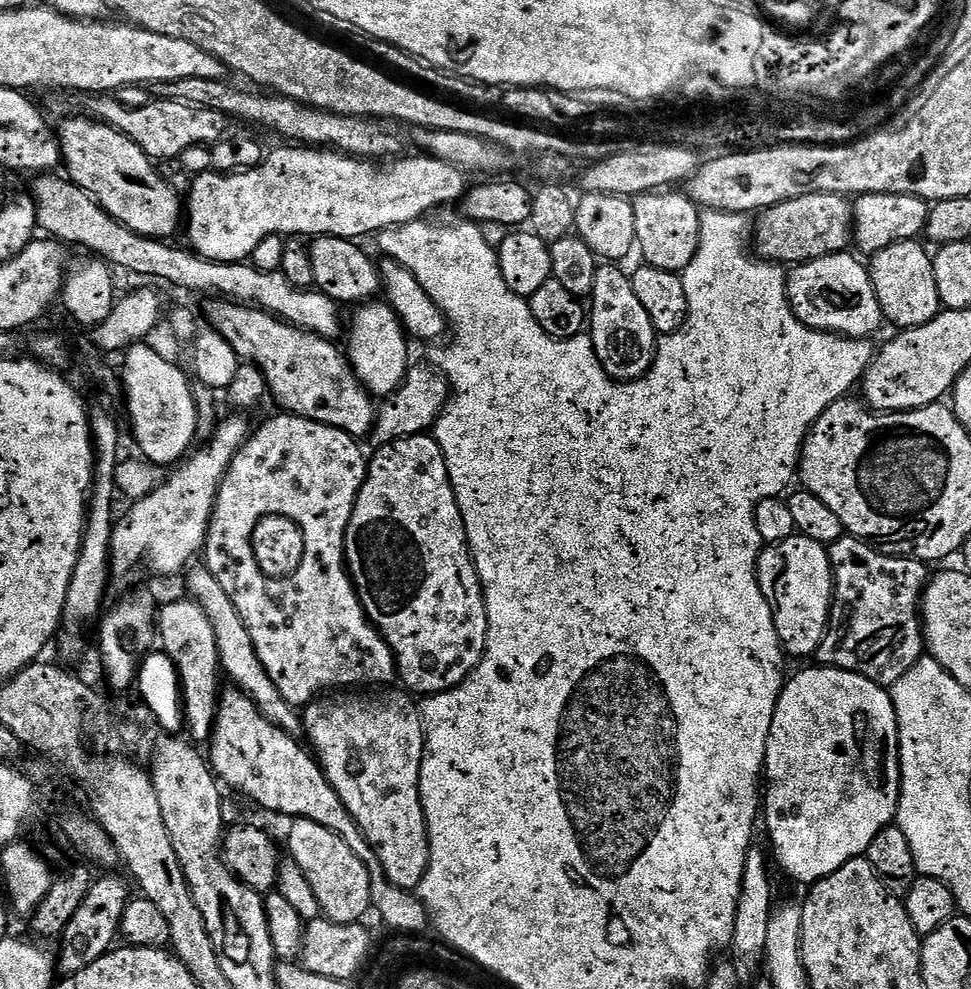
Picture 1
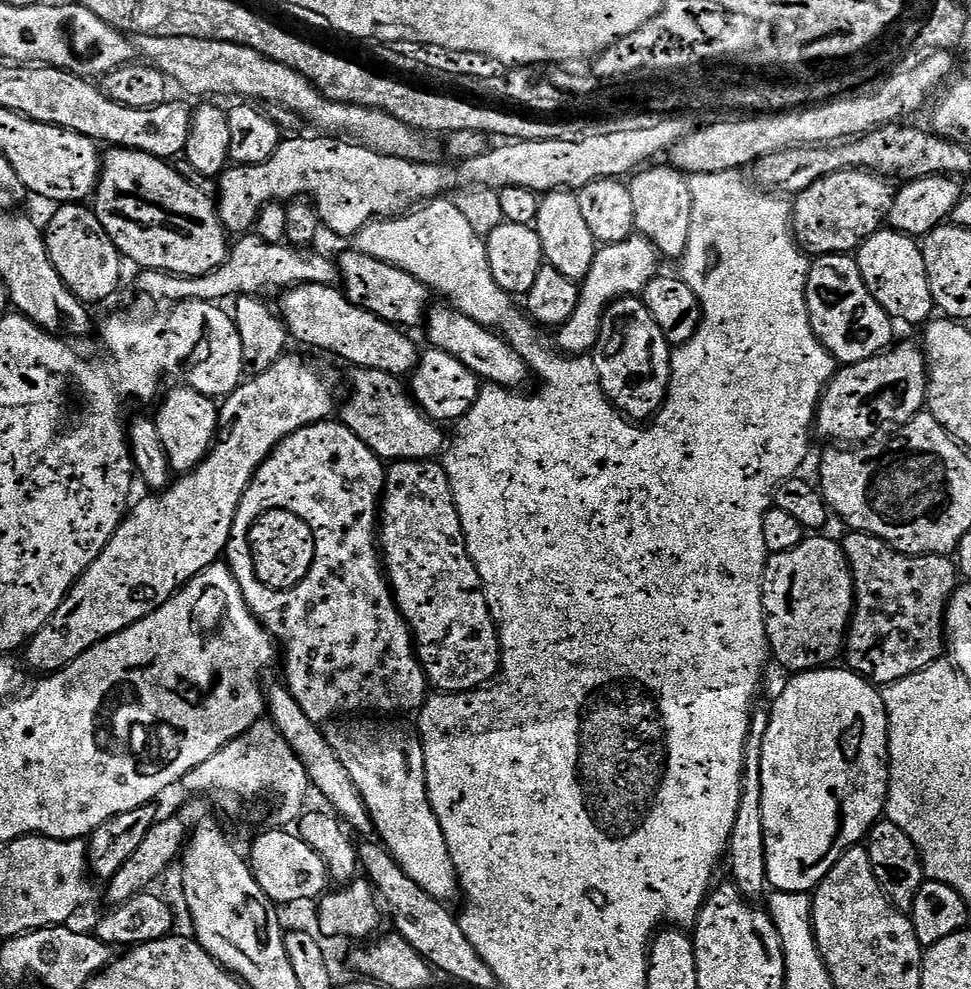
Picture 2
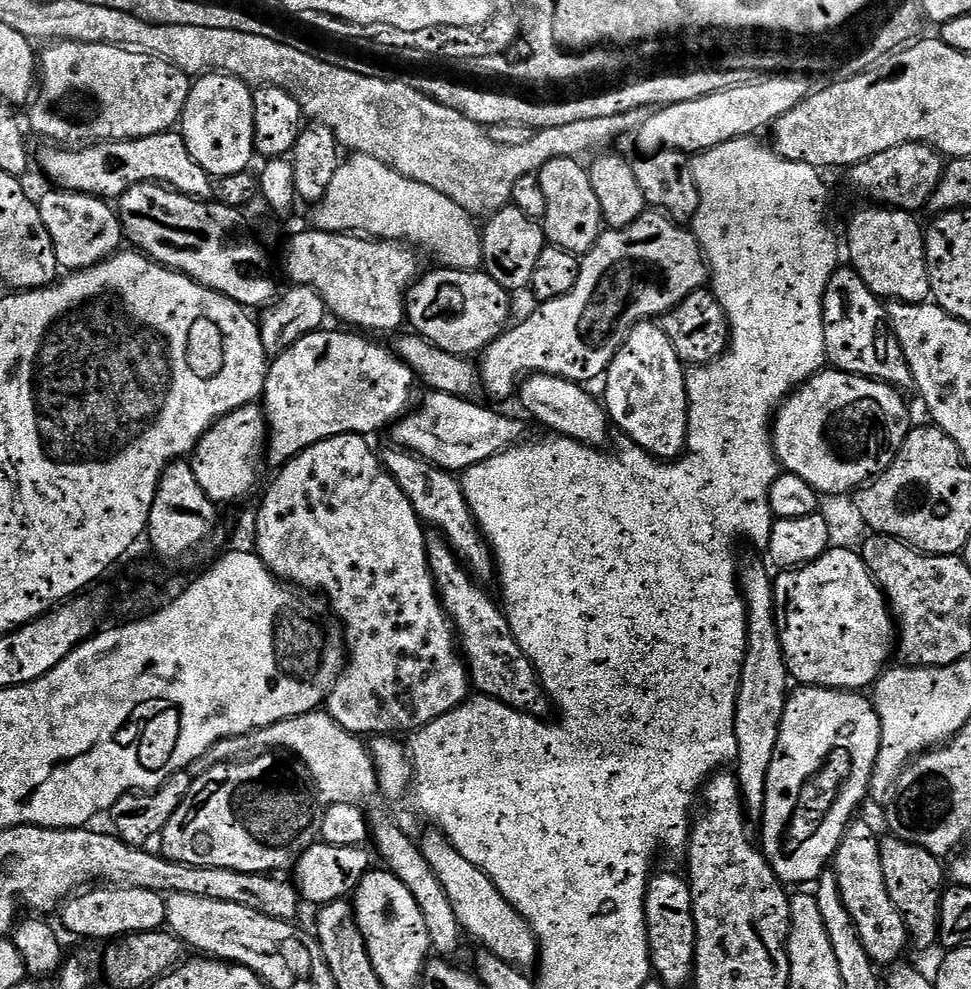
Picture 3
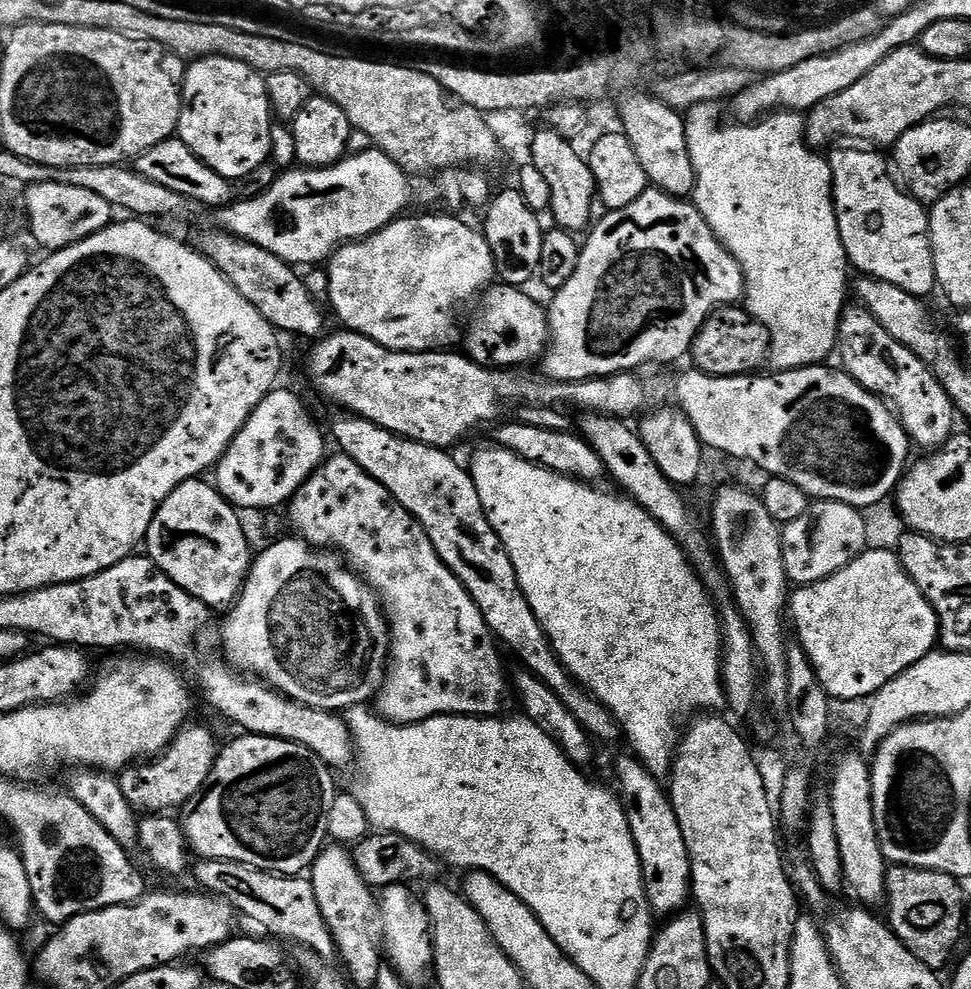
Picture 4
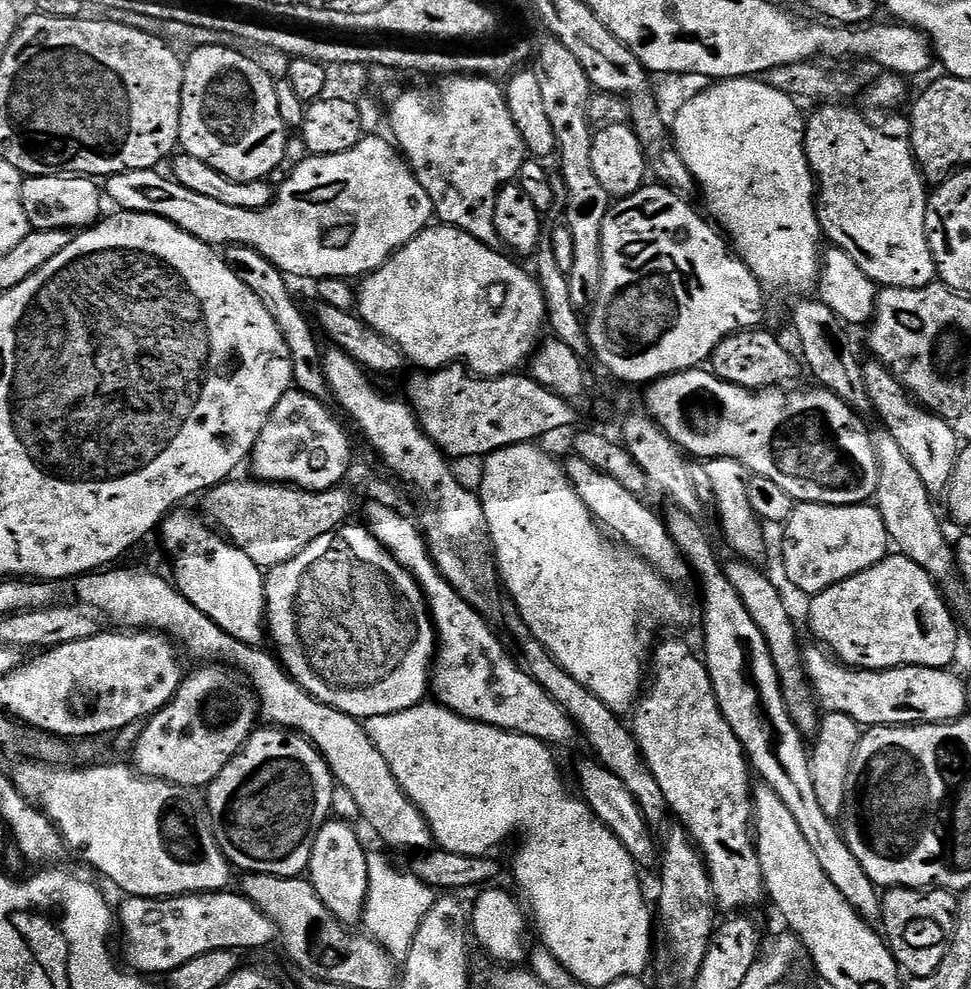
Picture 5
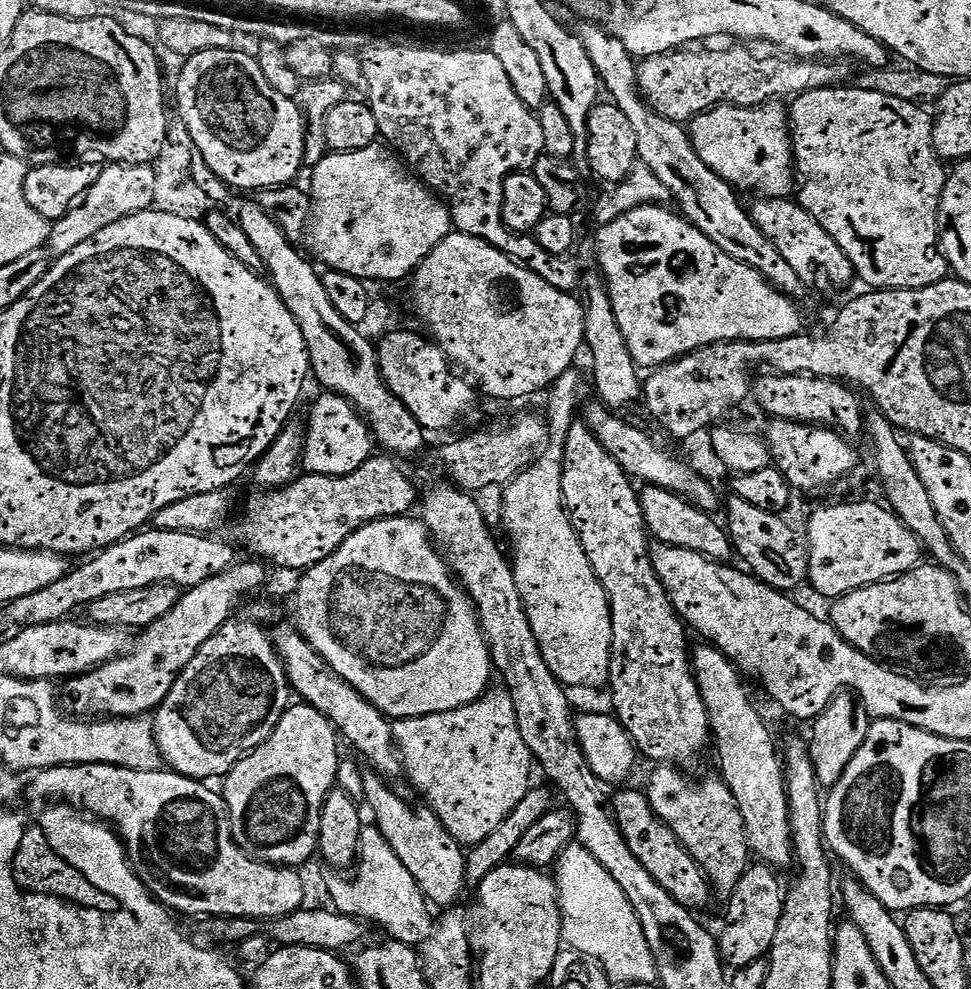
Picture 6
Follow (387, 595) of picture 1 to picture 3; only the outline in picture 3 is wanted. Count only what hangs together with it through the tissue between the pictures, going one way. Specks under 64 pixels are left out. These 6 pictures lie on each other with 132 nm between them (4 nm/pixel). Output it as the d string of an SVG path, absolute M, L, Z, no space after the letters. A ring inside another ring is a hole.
M428 540L428 565L440 602L458 633L458 647L468 665L471 687L477 693L488 696L491 700L501 700L503 704L520 712L527 712L537 718L547 717L549 697L535 666L520 649L520 644L510 630L505 609L497 601L496 605L476 585L477 577L465 567L461 557L453 552L447 540Z

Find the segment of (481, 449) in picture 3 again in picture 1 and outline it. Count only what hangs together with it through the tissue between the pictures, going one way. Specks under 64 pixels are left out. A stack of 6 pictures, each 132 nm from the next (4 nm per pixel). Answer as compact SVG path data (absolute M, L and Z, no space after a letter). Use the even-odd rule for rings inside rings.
M216 298L208 308L208 320L211 327L219 336L226 338L230 346L236 351L241 361L255 364L262 370L268 383L269 393L281 404L285 413L293 416L305 416L319 424L331 428L340 428L357 438L364 438L372 431L376 423L377 405L374 397L356 377L356 372L348 362L348 357L343 351L335 348L336 344L331 339L322 337L316 332L309 332L304 328L297 328L284 319L279 319L271 312L265 312L258 307L244 303L233 302L227 298Z

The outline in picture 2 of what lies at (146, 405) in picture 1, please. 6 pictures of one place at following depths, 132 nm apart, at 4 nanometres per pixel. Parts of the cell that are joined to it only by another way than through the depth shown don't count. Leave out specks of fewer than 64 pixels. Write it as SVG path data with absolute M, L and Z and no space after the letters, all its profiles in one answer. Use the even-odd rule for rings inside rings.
M181 386L172 388L159 401L160 409L154 412L158 438L168 455L173 473L192 472L199 466L216 443L216 429L220 427L220 409L217 401L201 392Z

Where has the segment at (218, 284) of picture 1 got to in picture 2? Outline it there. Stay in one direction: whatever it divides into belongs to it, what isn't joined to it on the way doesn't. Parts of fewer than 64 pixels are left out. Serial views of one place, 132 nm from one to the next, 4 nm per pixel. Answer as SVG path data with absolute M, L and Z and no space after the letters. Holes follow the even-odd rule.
M308 283L289 289L283 296L280 313L289 332L289 337L296 343L324 350L334 354L356 368L380 369L392 376L405 377L415 371L419 361L420 348L404 334L397 325L378 318L372 311L350 302L343 291L335 285Z

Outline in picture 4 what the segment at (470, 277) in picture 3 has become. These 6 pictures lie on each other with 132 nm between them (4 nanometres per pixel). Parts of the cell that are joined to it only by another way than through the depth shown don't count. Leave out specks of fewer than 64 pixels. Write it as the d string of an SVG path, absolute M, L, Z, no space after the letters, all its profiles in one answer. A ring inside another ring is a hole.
M492 286L483 293L482 299L479 301L480 309L476 312L476 317L472 320L472 325L467 325L466 335L463 337L463 347L466 349L467 355L475 360L478 364L491 366L496 370L512 370L516 364L528 364L531 360L539 361L543 357L549 343L550 333L548 330L548 313L545 305L539 304L536 300L531 300L527 296L527 291L521 290L516 286Z

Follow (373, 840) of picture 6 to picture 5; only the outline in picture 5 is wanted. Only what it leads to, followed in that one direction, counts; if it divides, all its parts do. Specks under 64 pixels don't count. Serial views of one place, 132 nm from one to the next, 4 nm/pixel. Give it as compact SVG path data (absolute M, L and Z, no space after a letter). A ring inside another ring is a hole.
M373 851L368 864L369 890L362 921L363 931L382 945L393 960L403 962L410 954L410 946L414 946L414 934L418 934L418 926L422 926L426 914L438 898L437 893L416 876L399 872L380 852Z

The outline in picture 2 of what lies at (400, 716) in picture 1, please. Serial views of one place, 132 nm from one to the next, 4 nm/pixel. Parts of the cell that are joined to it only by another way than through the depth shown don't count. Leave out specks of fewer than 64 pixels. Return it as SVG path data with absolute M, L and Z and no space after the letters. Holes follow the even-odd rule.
M360 718L356 729L348 736L338 751L342 758L342 766L350 770L350 778L354 786L362 794L368 807L375 829L381 832L381 839L392 857L400 863L400 869L426 894L436 900L451 901L451 896L458 892L458 875L456 861L448 848L447 836L440 825L440 819L434 814L432 803L428 797L428 763L424 757L424 741L415 731L407 732L396 724L379 724L376 718Z

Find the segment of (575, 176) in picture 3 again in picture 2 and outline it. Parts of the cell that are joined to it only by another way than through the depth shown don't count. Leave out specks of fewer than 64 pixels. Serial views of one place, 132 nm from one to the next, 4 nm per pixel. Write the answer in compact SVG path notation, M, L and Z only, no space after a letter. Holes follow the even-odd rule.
M572 190L547 193L540 201L534 227L542 242L547 267L558 270L558 274L566 274L566 278L583 282L594 266L598 245L594 234L590 234L590 226L586 226L586 218L582 216L579 195Z

